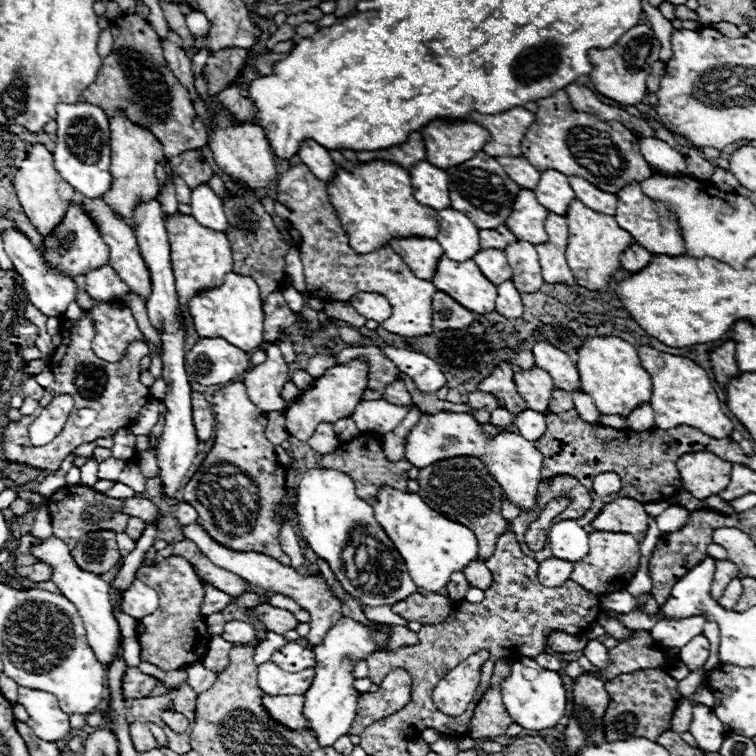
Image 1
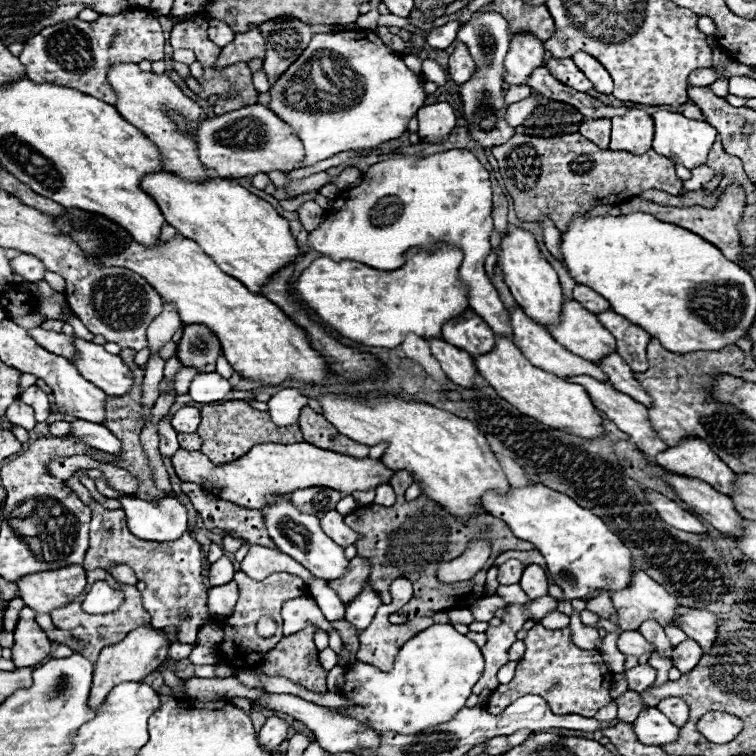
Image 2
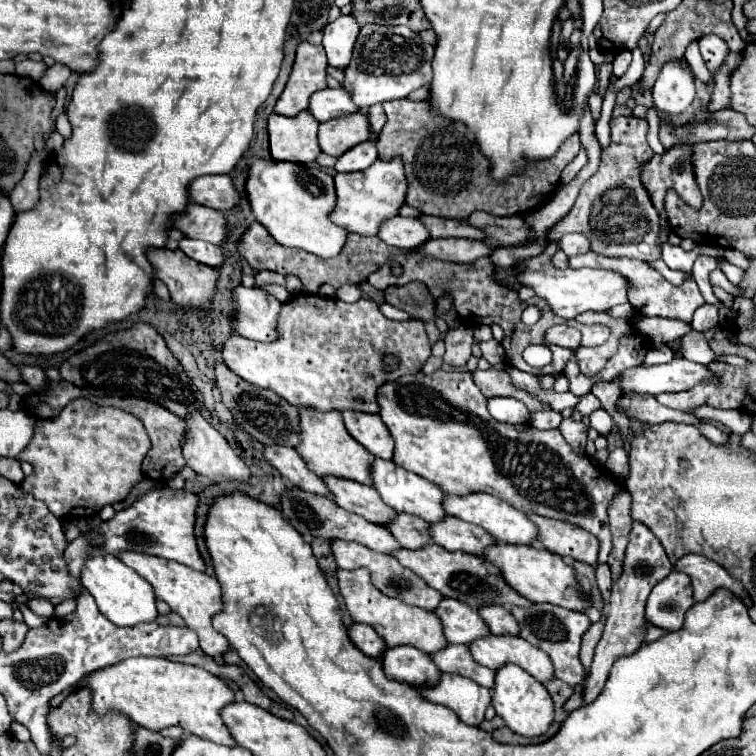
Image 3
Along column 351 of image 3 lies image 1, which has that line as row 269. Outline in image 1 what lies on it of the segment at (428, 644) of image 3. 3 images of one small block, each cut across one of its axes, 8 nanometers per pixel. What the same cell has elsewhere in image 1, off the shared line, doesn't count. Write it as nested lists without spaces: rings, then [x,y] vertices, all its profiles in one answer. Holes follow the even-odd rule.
[[[578,198],[572,200],[564,218],[568,220],[566,262],[574,274],[574,280],[580,286],[604,292],[612,272],[620,266],[620,252],[624,252],[634,242],[632,236],[628,232],[624,232],[624,228],[618,226],[614,216],[594,212],[588,206],[584,206]]]

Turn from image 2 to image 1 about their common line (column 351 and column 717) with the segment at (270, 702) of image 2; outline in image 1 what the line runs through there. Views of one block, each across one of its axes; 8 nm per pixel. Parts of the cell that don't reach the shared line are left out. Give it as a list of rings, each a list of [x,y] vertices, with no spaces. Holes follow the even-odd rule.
[[[704,704],[694,706],[694,720],[690,724],[690,734],[696,738],[698,748],[704,752],[718,752],[726,738],[722,722],[716,718],[712,708]]]

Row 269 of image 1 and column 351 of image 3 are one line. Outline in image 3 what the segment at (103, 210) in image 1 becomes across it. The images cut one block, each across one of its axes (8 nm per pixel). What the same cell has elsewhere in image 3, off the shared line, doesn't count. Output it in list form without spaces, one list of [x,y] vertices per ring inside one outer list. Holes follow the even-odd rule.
[[[364,112],[340,116],[340,118],[320,124],[318,142],[320,142],[322,152],[338,158],[352,146],[366,142],[370,138],[368,126],[370,126],[370,120],[368,120],[368,114]]]

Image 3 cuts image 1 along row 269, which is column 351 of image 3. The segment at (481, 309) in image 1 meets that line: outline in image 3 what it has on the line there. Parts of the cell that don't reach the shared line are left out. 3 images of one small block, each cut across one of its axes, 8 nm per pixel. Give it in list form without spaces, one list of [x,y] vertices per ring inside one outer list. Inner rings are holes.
[[[298,408],[298,414],[300,414],[300,444],[296,446],[296,452],[316,476],[350,478],[372,486],[370,464],[374,456],[348,434],[340,412],[318,412],[318,408]]]

